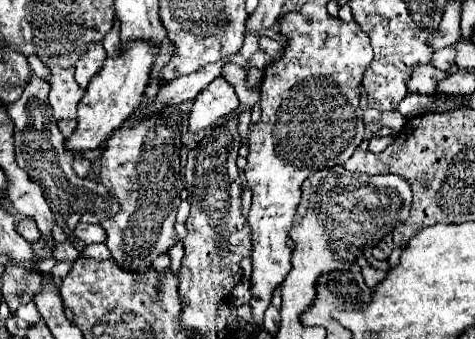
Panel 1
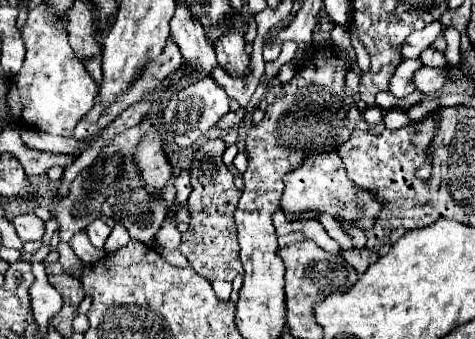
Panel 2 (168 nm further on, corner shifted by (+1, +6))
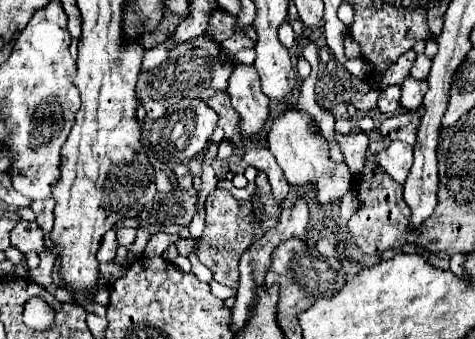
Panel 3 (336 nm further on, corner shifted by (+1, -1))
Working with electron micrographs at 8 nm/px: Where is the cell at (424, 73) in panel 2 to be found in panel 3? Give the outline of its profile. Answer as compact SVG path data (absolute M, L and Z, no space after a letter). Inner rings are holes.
M408 78L402 84L402 98L400 98L400 106L406 110L414 110L422 104L422 98L428 90L428 80L416 80L416 78Z

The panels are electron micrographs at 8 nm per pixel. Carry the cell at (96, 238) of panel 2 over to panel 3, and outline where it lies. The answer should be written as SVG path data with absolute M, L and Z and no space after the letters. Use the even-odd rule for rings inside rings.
M110 230L110 232L106 232L106 236L102 238L102 244L98 248L98 262L112 262L116 256L116 248L118 248L116 232Z

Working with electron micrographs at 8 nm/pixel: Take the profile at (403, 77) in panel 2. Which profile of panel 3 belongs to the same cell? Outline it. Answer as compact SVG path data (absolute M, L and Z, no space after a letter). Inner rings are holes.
M390 86L386 90L380 92L380 98L378 98L378 110L384 112L384 114L390 114L390 112L396 112L400 108L400 86Z

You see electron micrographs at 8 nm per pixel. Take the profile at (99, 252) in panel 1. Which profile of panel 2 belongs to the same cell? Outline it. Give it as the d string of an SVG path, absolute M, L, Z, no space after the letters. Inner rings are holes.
M116 223L114 229L112 229L112 233L110 233L110 237L108 237L108 241L106 241L106 245L104 245L104 249L106 249L106 251L110 251L110 249L120 249L120 247L124 247L128 241L130 241L130 235L128 235L126 227L122 227L122 223Z

